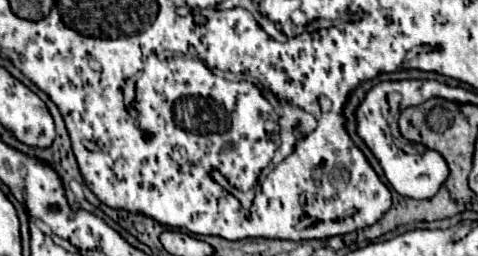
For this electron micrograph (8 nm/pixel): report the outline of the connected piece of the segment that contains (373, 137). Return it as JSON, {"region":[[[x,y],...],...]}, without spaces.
{"region":[[[388,81],[388,83],[378,83],[376,87],[372,87],[368,91],[368,95],[364,97],[364,101],[360,103],[356,117],[358,117],[358,135],[364,139],[364,143],[368,145],[368,149],[374,153],[374,157],[378,159],[378,163],[384,169],[386,179],[390,181],[390,185],[406,195],[406,197],[414,197],[414,199],[424,199],[424,197],[432,197],[440,185],[444,183],[444,179],[448,177],[448,165],[442,159],[442,155],[438,155],[436,151],[430,151],[422,145],[414,145],[408,139],[404,139],[398,131],[396,119],[390,119],[390,105],[388,105],[388,95],[390,93],[400,93],[402,101],[400,101],[400,109],[408,107],[408,95],[412,95],[412,99],[416,99],[418,103],[424,103],[424,99],[420,99],[424,95],[424,91],[420,91],[420,83],[432,83],[432,81]]]}

